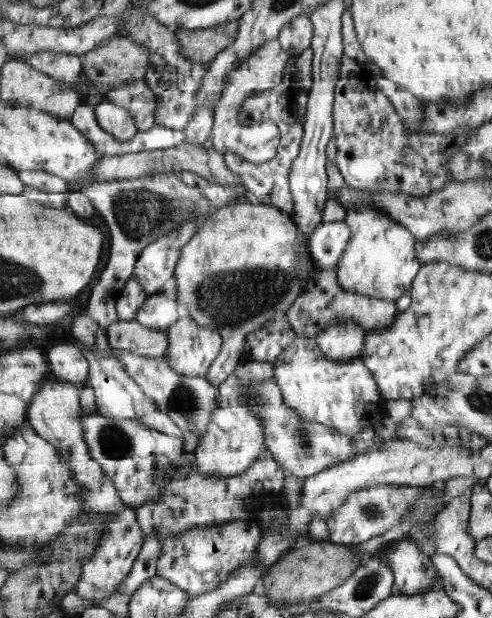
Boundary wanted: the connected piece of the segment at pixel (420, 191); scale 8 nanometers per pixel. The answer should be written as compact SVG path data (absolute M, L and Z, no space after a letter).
M343 56L340 67L340 80L335 83L334 134L327 148L328 163L339 165L339 172L344 181L355 188L371 191L389 191L394 194L403 194L422 197L443 190L451 181L451 172L447 169L449 162L464 149L471 134L469 130L455 131L453 134L425 133L423 137L409 134L396 107L387 95L378 87L375 76L353 57Z

